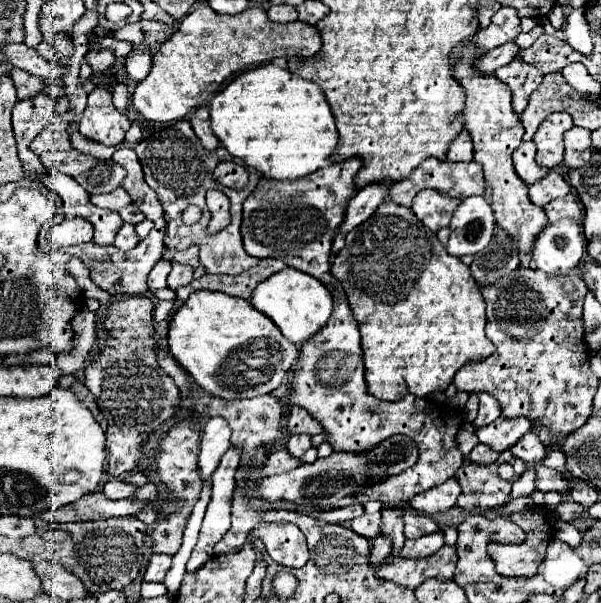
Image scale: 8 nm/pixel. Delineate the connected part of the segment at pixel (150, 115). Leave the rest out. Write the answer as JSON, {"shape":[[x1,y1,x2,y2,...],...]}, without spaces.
{"shape":[[202,5,186,15,178,31,158,47,152,57,150,73,134,89,132,105,144,119,174,123,190,115,192,109,208,103,208,99,218,93,218,85,232,73,244,69,244,65,262,65,276,57,312,57,320,47,320,33,304,21,286,25,274,23,268,19,266,9,258,5,236,15,222,15,208,5]]}

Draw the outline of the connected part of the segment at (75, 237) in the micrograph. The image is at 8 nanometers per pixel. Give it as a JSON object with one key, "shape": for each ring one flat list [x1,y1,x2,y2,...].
{"shape":[[74,217,74,219,66,219,58,225,54,225,48,239,58,247,70,247,70,245,80,245,80,243,92,241,92,231,94,229,86,219]]}

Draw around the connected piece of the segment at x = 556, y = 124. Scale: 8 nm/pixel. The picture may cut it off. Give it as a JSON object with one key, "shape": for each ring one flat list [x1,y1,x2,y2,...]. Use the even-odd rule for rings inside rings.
{"shape":[[552,113,532,137,536,145,536,163,546,169,554,169,562,163,564,141,562,135,572,127,572,117,568,113]]}

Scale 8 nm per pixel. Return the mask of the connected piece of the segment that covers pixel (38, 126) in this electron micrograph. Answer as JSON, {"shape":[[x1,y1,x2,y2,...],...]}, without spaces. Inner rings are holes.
{"shape":[[46,93,18,101,14,105,12,125,18,143,18,157,26,169,36,169,36,155,32,155,28,145,50,123,50,111,54,113,54,101]]}

